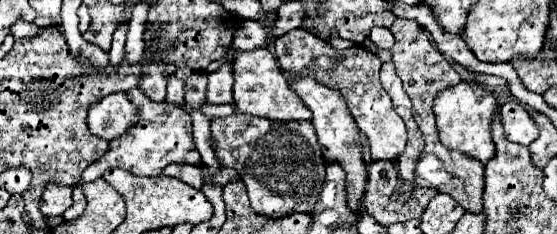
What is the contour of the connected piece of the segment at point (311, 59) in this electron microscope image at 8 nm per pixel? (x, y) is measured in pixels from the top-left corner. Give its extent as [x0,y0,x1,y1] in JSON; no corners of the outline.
[274,28,406,162]

